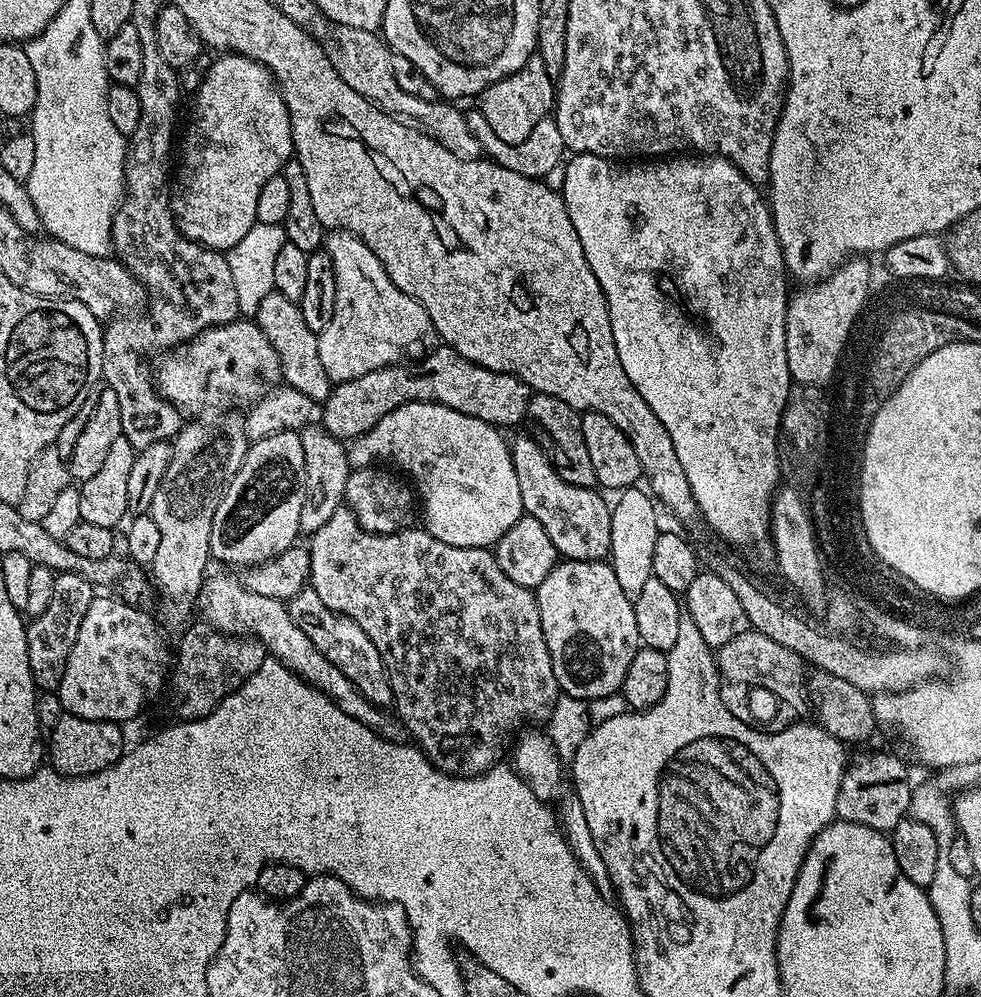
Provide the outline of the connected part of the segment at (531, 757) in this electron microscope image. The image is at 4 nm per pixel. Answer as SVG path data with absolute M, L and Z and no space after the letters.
M524 730L519 733L520 741L516 744L516 749L512 752L511 767L523 780L527 780L532 785L532 791L545 802L560 800L558 807L558 820L562 825L565 840L568 841L570 850L574 858L584 867L584 872L596 884L596 889L608 898L613 895L614 889L612 879L608 876L606 862L602 862L602 854L598 846L594 846L594 837L590 834L590 826L586 826L584 811L580 805L580 799L574 794L566 779L566 764L560 759L556 752L556 747L552 744L552 739L540 730Z

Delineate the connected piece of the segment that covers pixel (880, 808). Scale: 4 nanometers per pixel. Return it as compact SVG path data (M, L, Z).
M864 752L849 759L838 786L835 819L870 826L870 830L888 834L909 815L914 779L908 768L888 752Z

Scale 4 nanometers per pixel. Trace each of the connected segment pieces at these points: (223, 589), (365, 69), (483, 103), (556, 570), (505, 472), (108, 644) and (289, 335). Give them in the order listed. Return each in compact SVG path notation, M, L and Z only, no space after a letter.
M209 575L201 585L194 604L195 607L200 607L199 619L214 626L219 632L224 632L228 636L251 636L253 640L262 641L265 653L270 654L271 659L280 660L291 672L295 672L312 687L336 701L342 714L362 722L362 726L366 726L371 732L392 744L409 743L407 726L391 711L364 697L354 686L354 682L350 682L350 678L346 678L346 674L342 674L342 670L338 670L338 666L334 666L334 662L330 662L326 654L322 654L322 650L318 650L318 646L314 646L314 642L310 642L310 638L302 634L302 630L298 630L298 626L290 618L285 601L254 594L246 590L239 579L231 580L228 576Z
M339 26L335 31L337 53L335 52L334 63L350 90L358 90L362 98L378 105L386 114L411 122L463 160L474 160L481 155L478 138L470 134L464 112L456 109L455 103L440 98L433 101L414 98L414 94L406 94L406 90L398 86L392 61L394 53L384 41L383 35L370 30L358 30L354 26Z
M534 54L520 69L490 86L486 86L479 94L478 107L482 118L494 129L494 134L502 138L502 142L517 144L526 142L530 130L542 122L553 111L556 102L556 84L554 78L546 72L546 62L538 54Z
M561 559L534 591L561 693L587 701L619 693L626 669L642 645L638 622L634 622L633 597L622 590L611 563Z
M414 402L390 410L390 414L386 414L386 418L367 434L351 441L348 462L366 468L373 463L372 456L377 456L385 460L380 461L385 465L397 464L401 473L412 475L411 483L422 501L422 524L431 536L450 546L491 549L525 515L522 490L518 490L518 474L514 474L512 450L509 441L500 436L503 436L501 429L495 424L470 418L470 414L458 414L458 410L450 410L441 404Z
M112 594L93 595L90 610L78 626L78 638L74 638L58 691L67 715L125 722L134 719L144 703L163 684L165 687L170 676L168 644L155 618L143 612L143 607L108 595Z
M273 290L262 298L254 317L254 323L266 334L270 346L280 359L280 373L287 387L302 390L306 398L313 402L323 402L331 394L334 381L326 374L326 366L322 366L322 358L318 358L319 335L306 326L306 318L302 318L299 303L286 298L280 292Z

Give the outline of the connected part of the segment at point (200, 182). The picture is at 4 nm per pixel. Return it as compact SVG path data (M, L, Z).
M220 54L217 57L212 65L207 65L204 78L194 93L196 117L193 118L192 125L189 126L188 133L184 136L184 157L180 160L180 189L177 192L175 189L170 203L172 205L172 216L176 219L180 232L186 238L204 245L205 248L215 248L218 252L227 253L228 249L238 246L238 242L242 242L242 238L246 238L246 234L257 224L258 194L262 191L262 186L266 186L266 182L270 182L272 176L281 175L284 163L293 159L294 149L292 147L292 127L290 126L288 107L284 99L280 97L280 89L276 87L276 79L272 73L248 56Z

